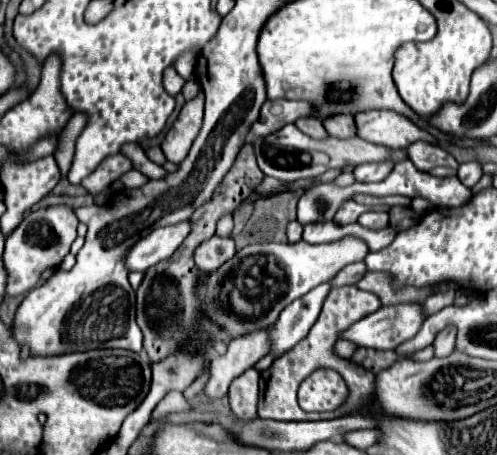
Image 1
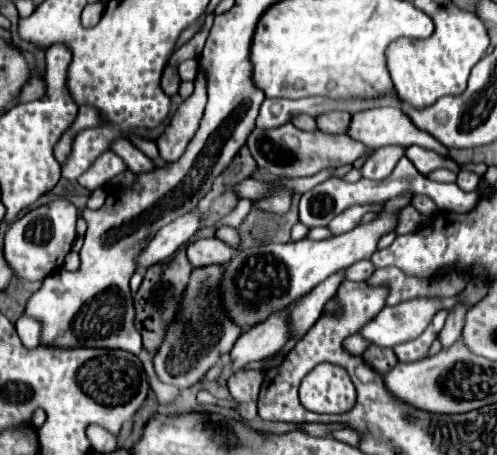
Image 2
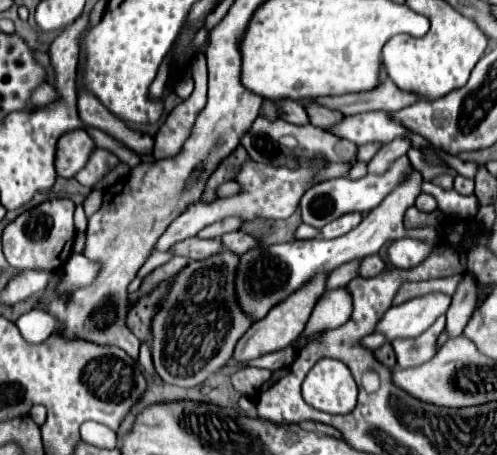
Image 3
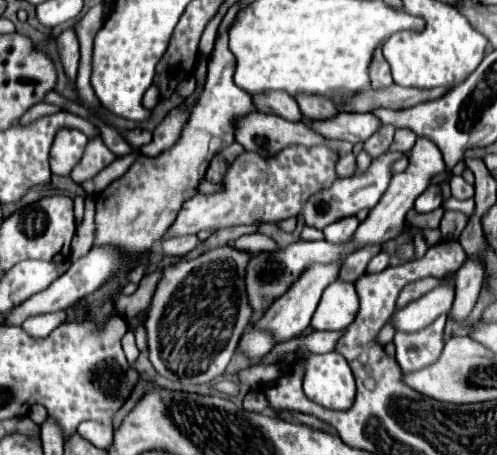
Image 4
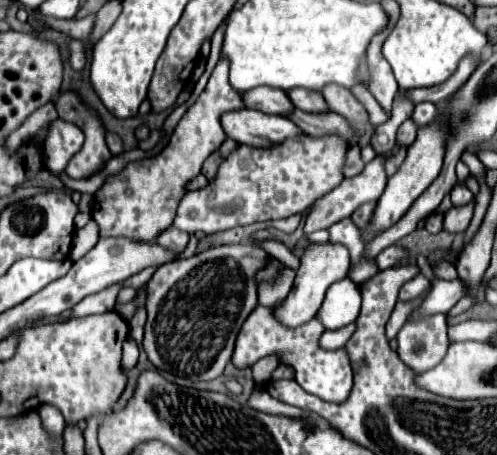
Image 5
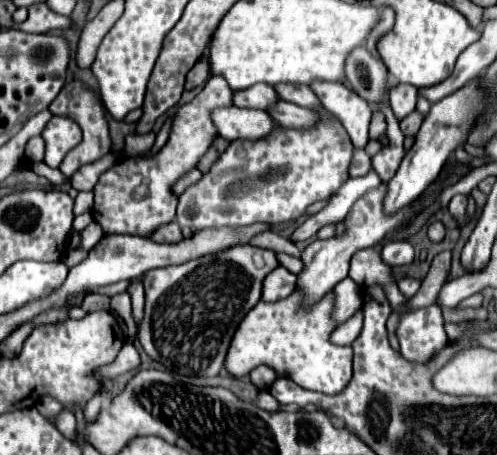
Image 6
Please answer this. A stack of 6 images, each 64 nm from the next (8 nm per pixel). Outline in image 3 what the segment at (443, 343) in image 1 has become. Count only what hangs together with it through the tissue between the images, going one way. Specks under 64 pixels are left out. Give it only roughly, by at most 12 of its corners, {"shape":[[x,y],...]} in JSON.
{"shape":[[466,272],[446,312],[446,330],[460,336],[478,298],[478,280]]}

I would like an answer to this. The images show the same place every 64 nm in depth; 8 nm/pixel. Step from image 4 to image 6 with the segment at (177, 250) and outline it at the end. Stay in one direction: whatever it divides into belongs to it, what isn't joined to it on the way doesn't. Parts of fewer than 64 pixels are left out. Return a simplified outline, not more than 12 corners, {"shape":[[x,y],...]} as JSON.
{"shape":[[168,222],[150,234],[154,242],[174,244],[182,240],[180,226]]}

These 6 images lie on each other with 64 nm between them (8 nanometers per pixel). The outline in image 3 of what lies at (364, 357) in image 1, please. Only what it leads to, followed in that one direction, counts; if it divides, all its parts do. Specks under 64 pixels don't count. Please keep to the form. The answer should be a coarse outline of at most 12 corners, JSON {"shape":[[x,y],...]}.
{"shape":[[388,342],[374,354],[380,362],[396,366],[395,353]]}

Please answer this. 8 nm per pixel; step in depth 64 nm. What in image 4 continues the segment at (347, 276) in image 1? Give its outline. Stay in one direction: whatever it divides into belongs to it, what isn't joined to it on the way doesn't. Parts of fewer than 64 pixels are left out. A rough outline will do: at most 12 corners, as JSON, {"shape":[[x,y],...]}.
{"shape":[[390,254],[374,256],[366,272],[382,272],[390,264]]}

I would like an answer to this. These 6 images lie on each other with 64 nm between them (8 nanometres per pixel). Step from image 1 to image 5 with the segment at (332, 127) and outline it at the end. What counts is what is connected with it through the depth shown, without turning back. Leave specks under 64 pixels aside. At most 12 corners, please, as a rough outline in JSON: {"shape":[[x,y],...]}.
{"shape":[[292,88],[288,98],[306,112],[328,110],[320,92]]}

